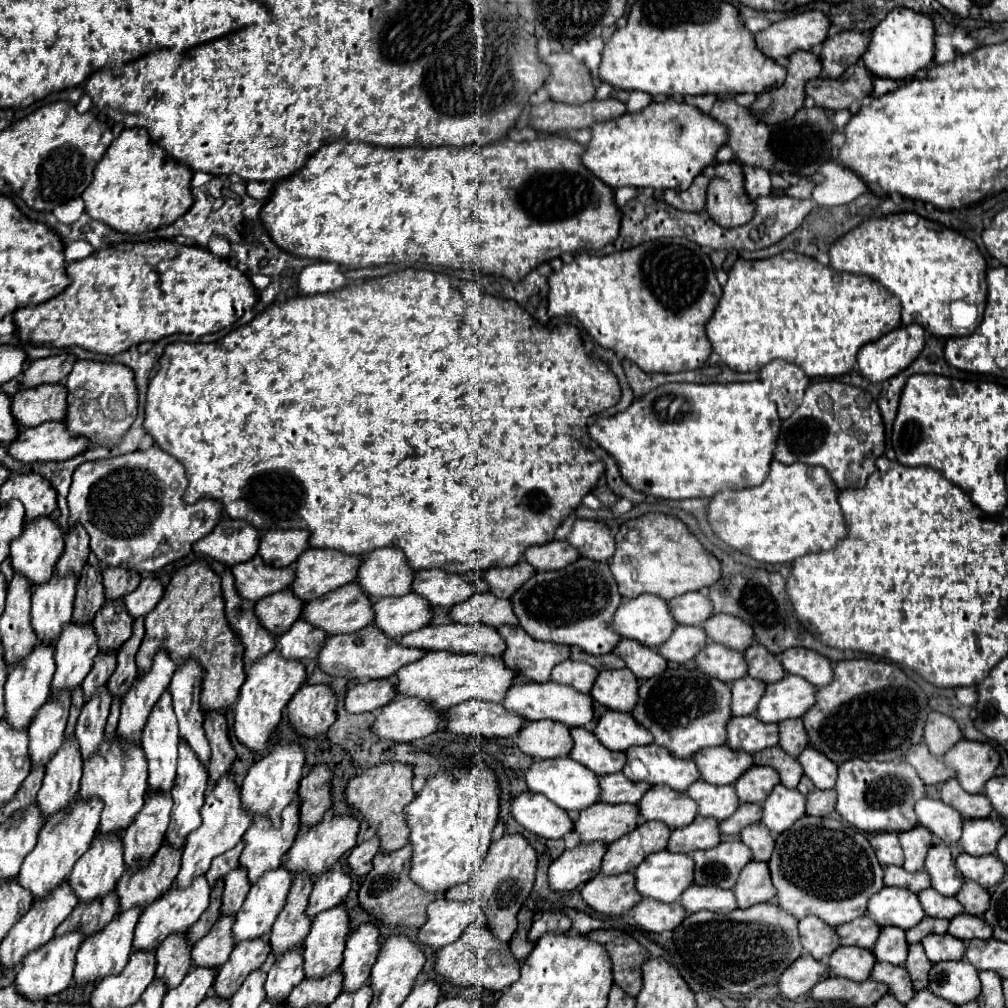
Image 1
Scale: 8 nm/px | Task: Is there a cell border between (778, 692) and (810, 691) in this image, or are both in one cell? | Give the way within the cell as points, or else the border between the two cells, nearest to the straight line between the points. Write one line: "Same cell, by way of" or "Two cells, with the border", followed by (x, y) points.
Same cell, by way of (794, 694)

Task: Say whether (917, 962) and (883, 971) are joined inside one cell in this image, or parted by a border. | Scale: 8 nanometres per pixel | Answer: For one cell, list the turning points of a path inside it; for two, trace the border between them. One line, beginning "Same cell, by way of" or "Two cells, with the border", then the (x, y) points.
Two cells, with the border (905, 965), (906, 970), (908, 970), (908, 974), (912, 979), (914, 988), (917, 991)

